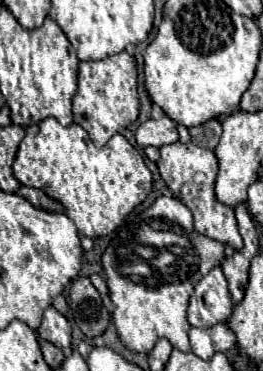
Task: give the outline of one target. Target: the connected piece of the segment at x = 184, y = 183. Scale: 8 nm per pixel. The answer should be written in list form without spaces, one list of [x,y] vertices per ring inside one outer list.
[[[171,143],[171,145],[163,145],[161,149],[161,159],[157,161],[159,173],[163,177],[163,181],[167,183],[167,187],[173,191],[173,195],[189,207],[189,211],[193,213],[193,221],[195,221],[195,229],[215,241],[221,241],[223,245],[233,247],[235,251],[243,249],[243,239],[237,231],[237,221],[235,221],[235,213],[231,207],[223,205],[217,201],[215,197],[215,177],[217,177],[217,157],[213,151],[197,147],[193,143]]]

